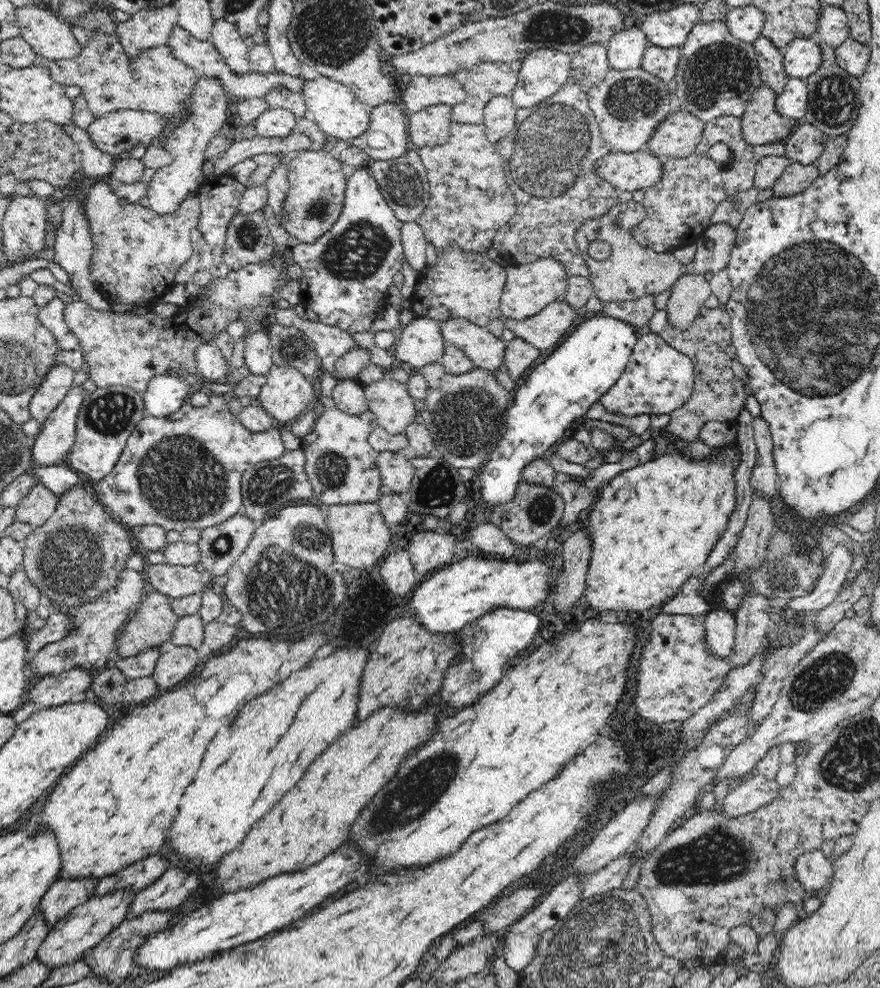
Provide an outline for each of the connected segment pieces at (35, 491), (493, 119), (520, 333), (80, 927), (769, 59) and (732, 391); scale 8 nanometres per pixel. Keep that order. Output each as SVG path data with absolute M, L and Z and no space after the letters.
M43 483L35 484L16 507L15 520L28 522L37 528L52 516L58 503L59 495L54 494Z
M497 95L484 108L484 122L488 141L500 140L508 134L508 128L516 124L518 108L506 95Z
M565 300L552 301L538 314L515 321L505 319L505 327L510 328L517 337L526 339L538 350L554 349L564 338L566 332L574 329L583 319L575 308Z
M120 889L113 893L92 897L85 903L73 908L70 914L60 919L48 932L43 943L36 950L36 959L44 963L48 969L56 969L72 964L96 946L110 931L114 930L122 920L128 917L128 908L134 900L134 891Z
M764 36L753 42L755 51L759 56L760 75L762 81L772 88L778 95L784 92L790 77L784 68L782 50L780 50L769 38Z
M704 306L689 329L680 331L667 327L661 332L661 337L668 345L691 358L695 369L695 386L688 402L669 414L669 423L662 429L668 436L676 439L661 438L658 434L659 430L655 430L652 460L672 451L678 451L684 457L693 459L690 450L679 445L679 441L688 443L701 441L700 430L707 422L718 420L718 422L734 424L740 411L744 410L747 399L744 391L746 388L740 378L732 372L732 360L724 351L731 344L730 322L731 318L724 308L709 309Z

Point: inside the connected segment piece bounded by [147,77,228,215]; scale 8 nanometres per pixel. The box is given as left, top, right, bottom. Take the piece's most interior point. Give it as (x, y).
(170, 186)

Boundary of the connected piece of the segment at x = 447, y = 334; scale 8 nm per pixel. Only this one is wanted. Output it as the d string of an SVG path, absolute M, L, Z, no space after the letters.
M456 317L440 322L440 330L446 343L461 348L476 368L490 373L505 370L506 344L488 327Z

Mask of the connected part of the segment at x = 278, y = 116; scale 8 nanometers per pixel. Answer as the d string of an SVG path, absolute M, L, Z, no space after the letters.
M271 108L254 121L261 137L286 138L297 133L298 118L282 108Z

